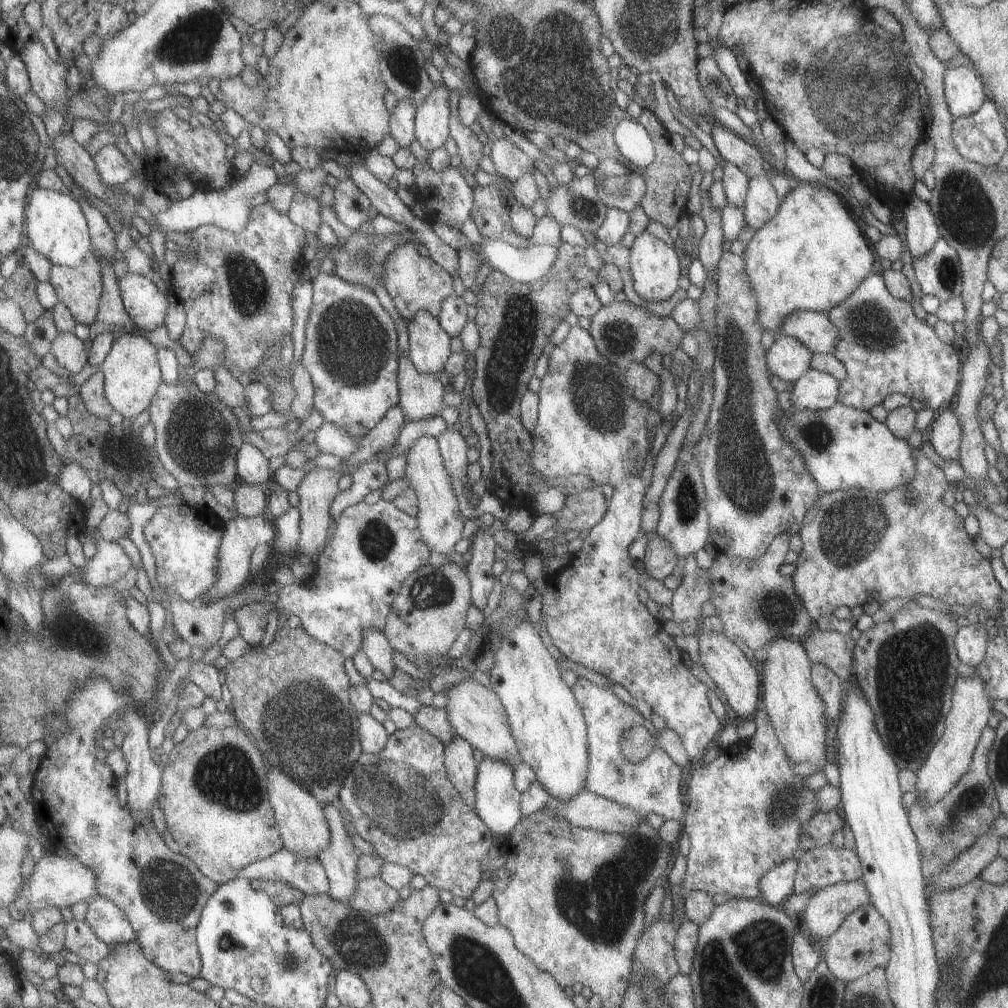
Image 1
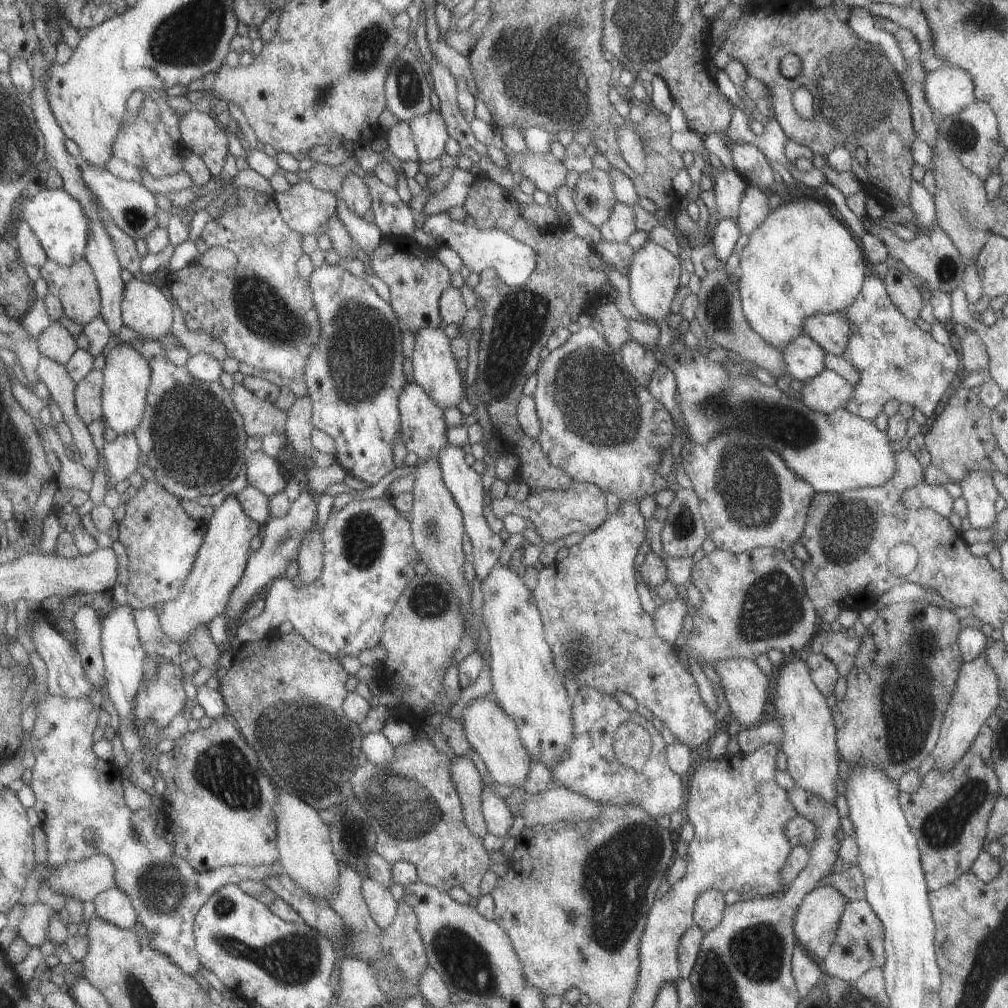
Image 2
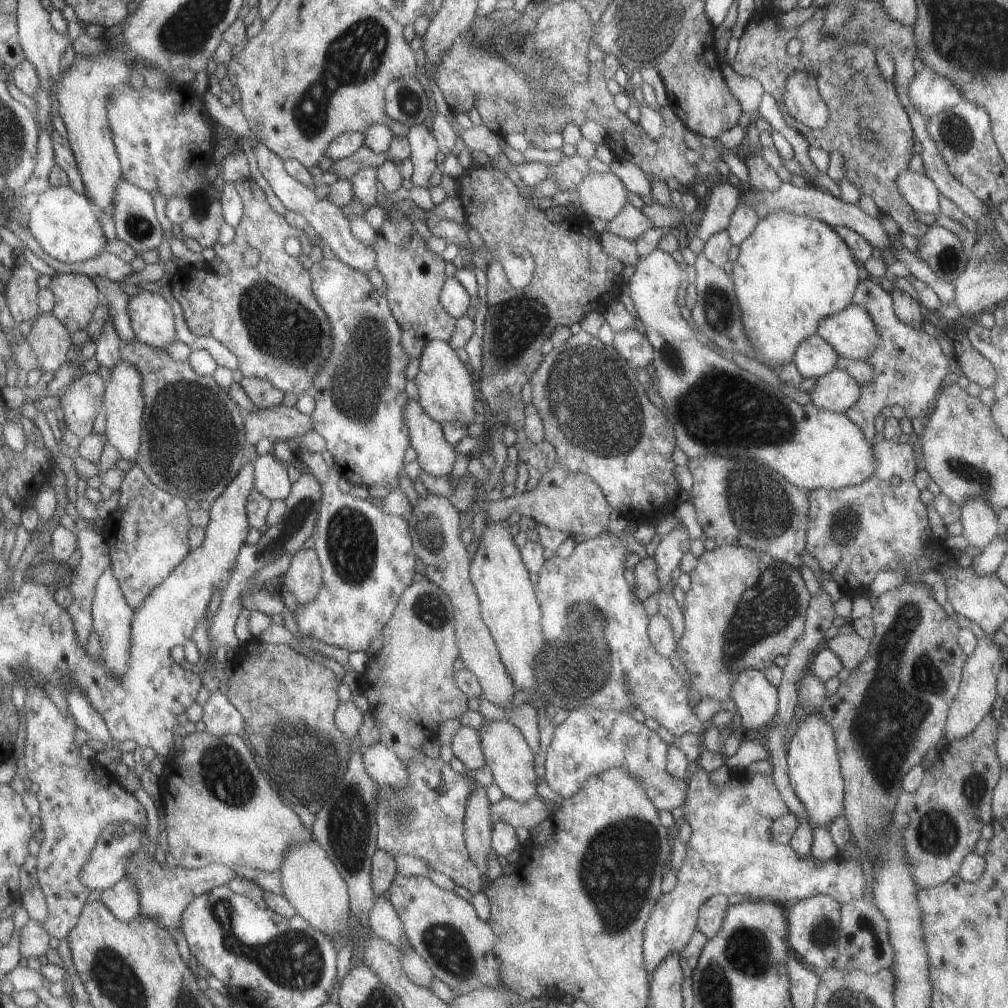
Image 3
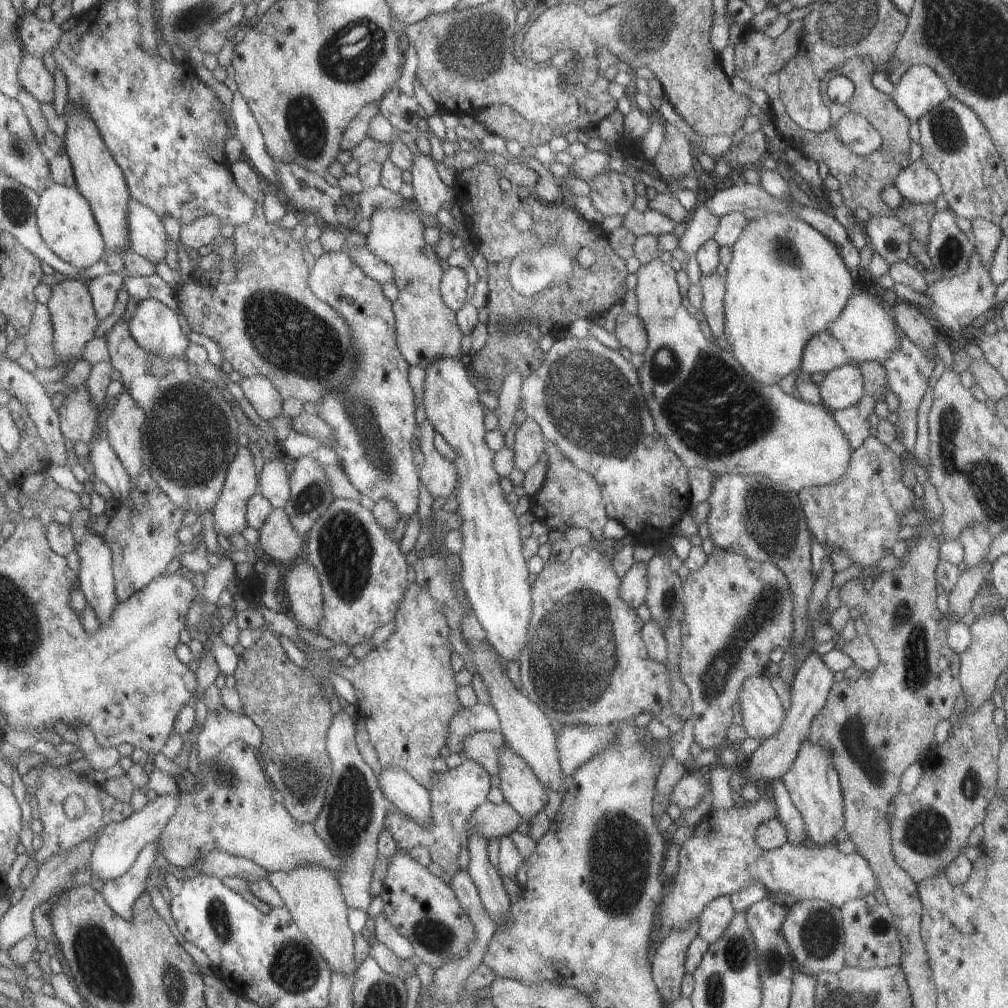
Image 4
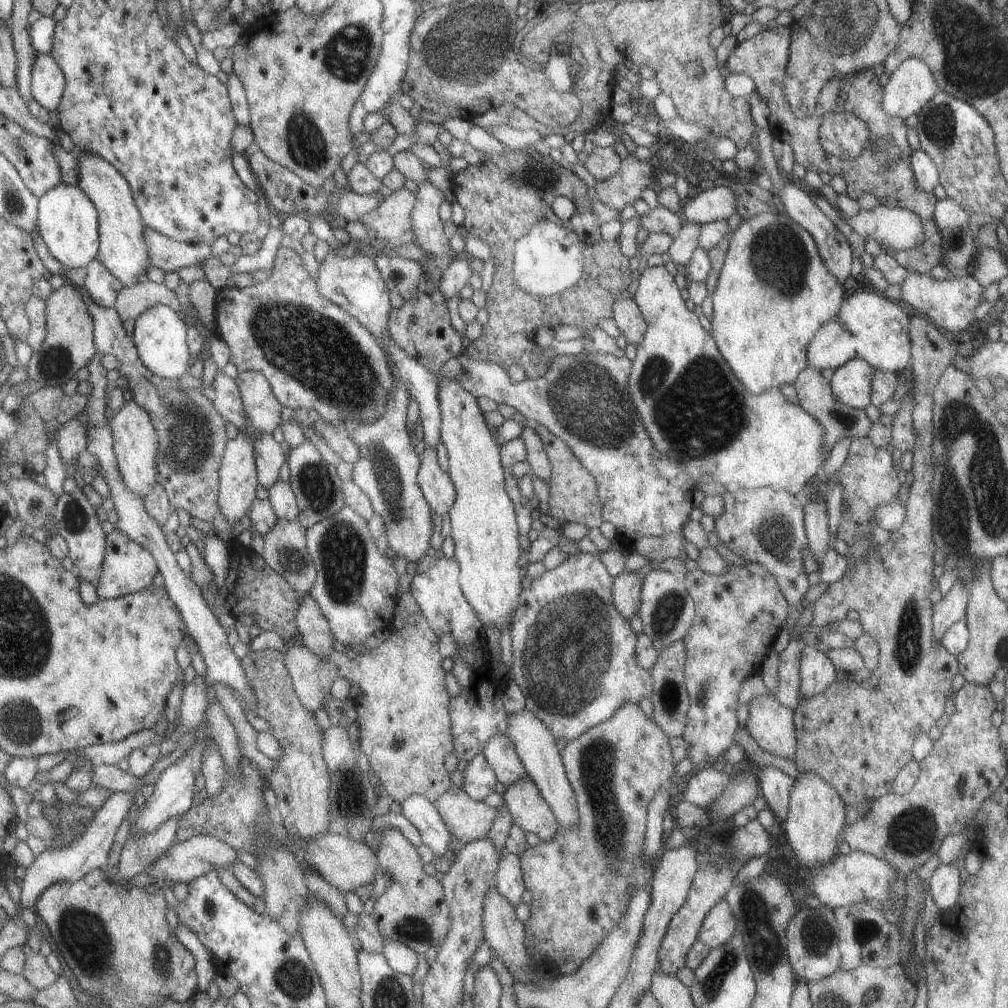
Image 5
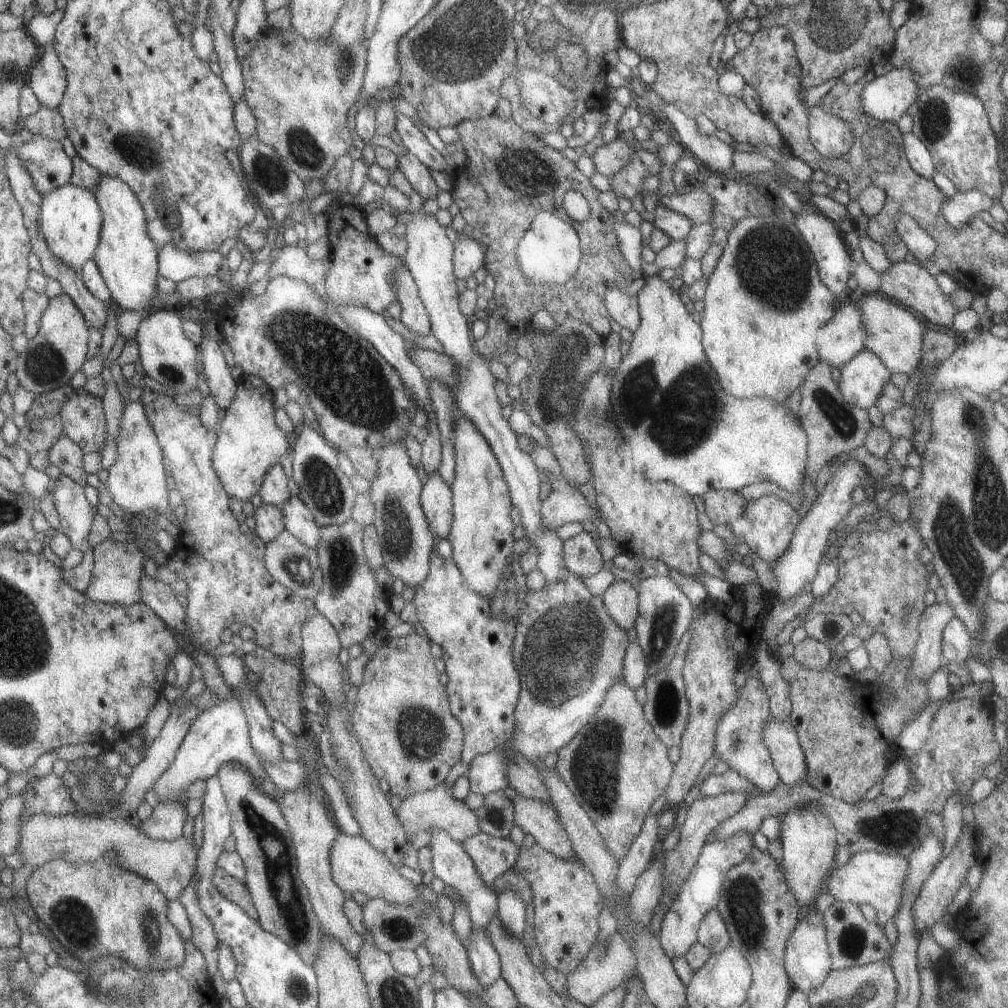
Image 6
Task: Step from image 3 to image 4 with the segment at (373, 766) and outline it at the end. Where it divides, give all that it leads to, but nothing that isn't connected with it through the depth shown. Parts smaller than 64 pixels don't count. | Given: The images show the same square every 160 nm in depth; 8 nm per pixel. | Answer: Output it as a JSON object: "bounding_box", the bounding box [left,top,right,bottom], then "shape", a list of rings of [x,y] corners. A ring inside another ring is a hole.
{"bounding_box":[378,769,432,826],"shape":[[[403,769],[381,770],[378,777],[385,796],[407,817],[423,826],[432,819],[431,793],[412,774]]]}

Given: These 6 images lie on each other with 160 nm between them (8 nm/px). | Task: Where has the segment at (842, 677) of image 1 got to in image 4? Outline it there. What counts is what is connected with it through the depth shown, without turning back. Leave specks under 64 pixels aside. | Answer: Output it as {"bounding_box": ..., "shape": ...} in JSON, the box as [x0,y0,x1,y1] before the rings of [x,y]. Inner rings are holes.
{"bounding_box":[834,634,878,673],"shape":[[[856,634],[849,641],[839,638],[836,640],[834,648],[845,653],[851,659],[852,664],[861,670],[861,672],[867,673],[877,666],[878,656],[876,648],[866,634]]]}

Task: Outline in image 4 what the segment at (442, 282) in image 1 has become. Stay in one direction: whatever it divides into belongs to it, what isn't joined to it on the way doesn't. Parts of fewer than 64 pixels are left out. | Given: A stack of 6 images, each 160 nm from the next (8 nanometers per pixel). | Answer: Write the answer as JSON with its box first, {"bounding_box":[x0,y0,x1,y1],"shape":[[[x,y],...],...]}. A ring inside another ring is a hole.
{"bounding_box":[366,209,464,369],"shape":[[[379,209],[370,222],[366,247],[394,270],[394,282],[399,290],[398,297],[393,301],[396,339],[405,360],[410,365],[426,369],[439,357],[464,359],[460,355],[464,334],[457,313],[445,304],[440,289],[445,271],[435,246],[430,246],[423,238],[426,226],[420,215],[410,209]]]}

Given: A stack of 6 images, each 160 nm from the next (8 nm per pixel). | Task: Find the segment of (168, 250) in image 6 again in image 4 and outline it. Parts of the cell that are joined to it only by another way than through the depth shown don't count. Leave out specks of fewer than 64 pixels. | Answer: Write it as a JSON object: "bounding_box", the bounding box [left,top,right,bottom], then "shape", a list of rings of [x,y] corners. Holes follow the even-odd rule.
{"bounding_box":[128,198,167,265],"shape":[[[132,198],[128,206],[130,248],[145,259],[158,265],[167,252],[166,224],[151,207]]]}

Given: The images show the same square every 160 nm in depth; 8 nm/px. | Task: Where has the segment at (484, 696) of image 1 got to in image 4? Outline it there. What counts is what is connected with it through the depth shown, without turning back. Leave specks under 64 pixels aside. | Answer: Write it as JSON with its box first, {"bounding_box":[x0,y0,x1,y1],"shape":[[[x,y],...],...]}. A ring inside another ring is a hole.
{"bounding_box":[500,745,549,820],"shape":[[[509,745],[500,750],[500,790],[504,800],[509,802],[525,820],[537,816],[549,802],[547,789],[536,770]]]}

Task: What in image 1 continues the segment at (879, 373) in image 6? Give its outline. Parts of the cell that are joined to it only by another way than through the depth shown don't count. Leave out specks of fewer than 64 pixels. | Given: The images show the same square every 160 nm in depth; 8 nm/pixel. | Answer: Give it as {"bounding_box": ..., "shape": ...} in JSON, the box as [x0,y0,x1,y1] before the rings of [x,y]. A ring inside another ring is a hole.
{"bounding_box":[789,369,838,410],"shape":[[[807,369],[793,381],[789,400],[795,409],[823,410],[836,402],[838,380],[823,371]]]}

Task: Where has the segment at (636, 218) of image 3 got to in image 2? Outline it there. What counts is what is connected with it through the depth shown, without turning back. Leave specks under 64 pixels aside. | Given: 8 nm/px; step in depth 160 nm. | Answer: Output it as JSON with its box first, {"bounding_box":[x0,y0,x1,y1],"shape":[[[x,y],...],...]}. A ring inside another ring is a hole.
{"bounding_box":[598,203,636,242],"shape":[[[615,203],[607,220],[598,226],[600,238],[609,242],[621,242],[636,230],[630,206]]]}

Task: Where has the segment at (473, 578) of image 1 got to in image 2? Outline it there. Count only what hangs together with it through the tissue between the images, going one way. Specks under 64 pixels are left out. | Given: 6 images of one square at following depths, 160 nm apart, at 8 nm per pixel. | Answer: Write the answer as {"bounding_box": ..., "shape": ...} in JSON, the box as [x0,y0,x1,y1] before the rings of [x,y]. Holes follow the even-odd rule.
{"bounding_box":[438,445,505,582],"shape":[[[449,445],[438,458],[444,474],[445,484],[452,491],[452,495],[456,498],[457,504],[464,511],[464,525],[466,533],[471,538],[472,553],[470,560],[473,563],[477,578],[483,582],[493,569],[498,565],[501,558],[501,550],[505,546],[505,540],[501,538],[501,534],[493,532],[491,526],[487,524],[487,518],[483,514],[485,506],[485,492],[483,492],[483,475],[479,474],[466,459],[467,454],[462,447]]]}

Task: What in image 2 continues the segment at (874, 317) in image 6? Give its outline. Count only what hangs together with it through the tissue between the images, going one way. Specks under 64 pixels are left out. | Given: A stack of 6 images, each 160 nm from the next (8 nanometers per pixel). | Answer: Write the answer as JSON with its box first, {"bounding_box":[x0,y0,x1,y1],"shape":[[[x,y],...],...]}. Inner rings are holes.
{"bounding_box":[801,312,853,355],"shape":[[[843,312],[815,313],[808,316],[801,325],[801,333],[813,339],[825,353],[842,355],[853,326]]]}

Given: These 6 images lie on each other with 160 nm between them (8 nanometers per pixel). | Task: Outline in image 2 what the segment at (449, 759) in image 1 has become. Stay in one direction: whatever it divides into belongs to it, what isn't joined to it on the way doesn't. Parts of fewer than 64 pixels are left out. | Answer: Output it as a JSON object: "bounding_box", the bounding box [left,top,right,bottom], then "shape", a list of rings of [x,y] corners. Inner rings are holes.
{"bounding_box":[452,755,489,838],"shape":[[[467,755],[452,759],[452,779],[462,800],[466,825],[476,837],[483,838],[489,833],[482,811],[482,794],[487,783]]]}

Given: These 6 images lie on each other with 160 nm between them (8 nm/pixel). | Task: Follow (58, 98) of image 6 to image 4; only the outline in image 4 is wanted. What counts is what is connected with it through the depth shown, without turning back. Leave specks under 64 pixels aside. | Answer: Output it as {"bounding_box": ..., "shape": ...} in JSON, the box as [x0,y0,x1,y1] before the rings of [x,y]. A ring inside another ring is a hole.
{"bounding_box":[18,53,55,103],"shape":[[[24,53],[21,69],[18,71],[22,88],[40,103],[53,102],[55,98],[55,78],[53,72],[45,68],[44,59]]]}

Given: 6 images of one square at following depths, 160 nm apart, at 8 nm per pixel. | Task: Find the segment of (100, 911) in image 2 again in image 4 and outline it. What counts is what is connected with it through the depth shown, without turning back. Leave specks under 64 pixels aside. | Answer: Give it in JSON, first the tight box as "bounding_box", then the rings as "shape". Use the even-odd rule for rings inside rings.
{"bounding_box":[101,843,159,918],"shape":[[[151,843],[144,846],[128,873],[103,883],[101,891],[105,900],[123,918],[130,918],[137,899],[146,892],[147,878],[153,872],[155,856],[159,853],[157,844]]]}

